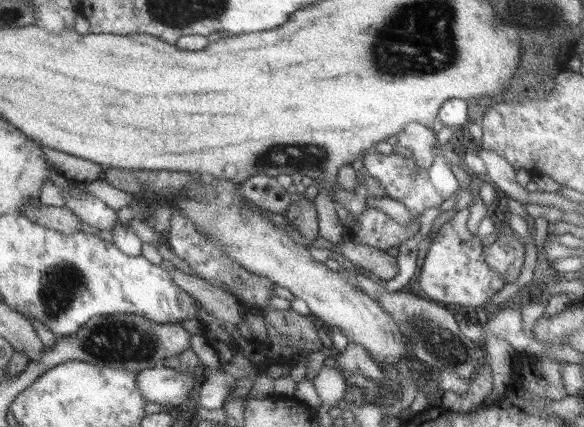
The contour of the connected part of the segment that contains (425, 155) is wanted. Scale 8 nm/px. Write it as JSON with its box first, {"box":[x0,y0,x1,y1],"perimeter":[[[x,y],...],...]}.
{"box":[393,123,440,168],"perimeter":[[[411,123],[405,131],[399,132],[393,146],[405,146],[412,152],[419,168],[429,168],[433,164],[434,148],[440,142],[431,127],[421,123]]]}

